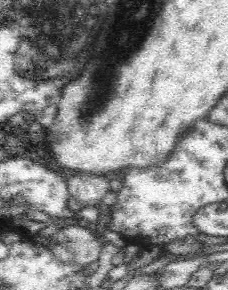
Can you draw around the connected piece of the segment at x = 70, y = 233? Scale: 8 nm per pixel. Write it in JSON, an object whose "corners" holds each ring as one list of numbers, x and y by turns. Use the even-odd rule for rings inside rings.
{"corners":[[78,224,68,225,53,235,57,246,51,246,51,253,63,263,85,267,99,259,102,244,89,229]]}

